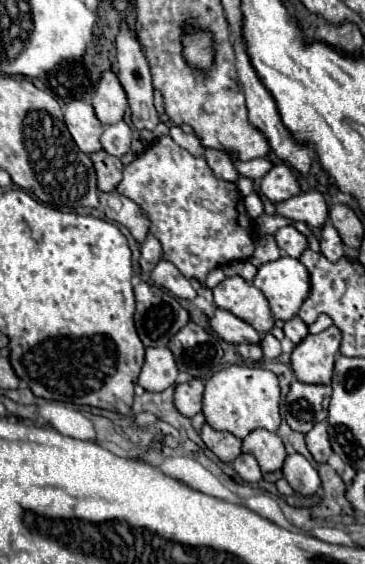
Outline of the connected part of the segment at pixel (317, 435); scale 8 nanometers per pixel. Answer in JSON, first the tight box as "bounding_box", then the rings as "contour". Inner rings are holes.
{"bounding_box":[305,421,331,463],"contour":[[[327,421],[317,423],[307,435],[305,435],[307,447],[313,455],[313,459],[317,463],[327,463],[329,455],[331,455],[331,443],[329,443],[329,435],[327,435]]]}

